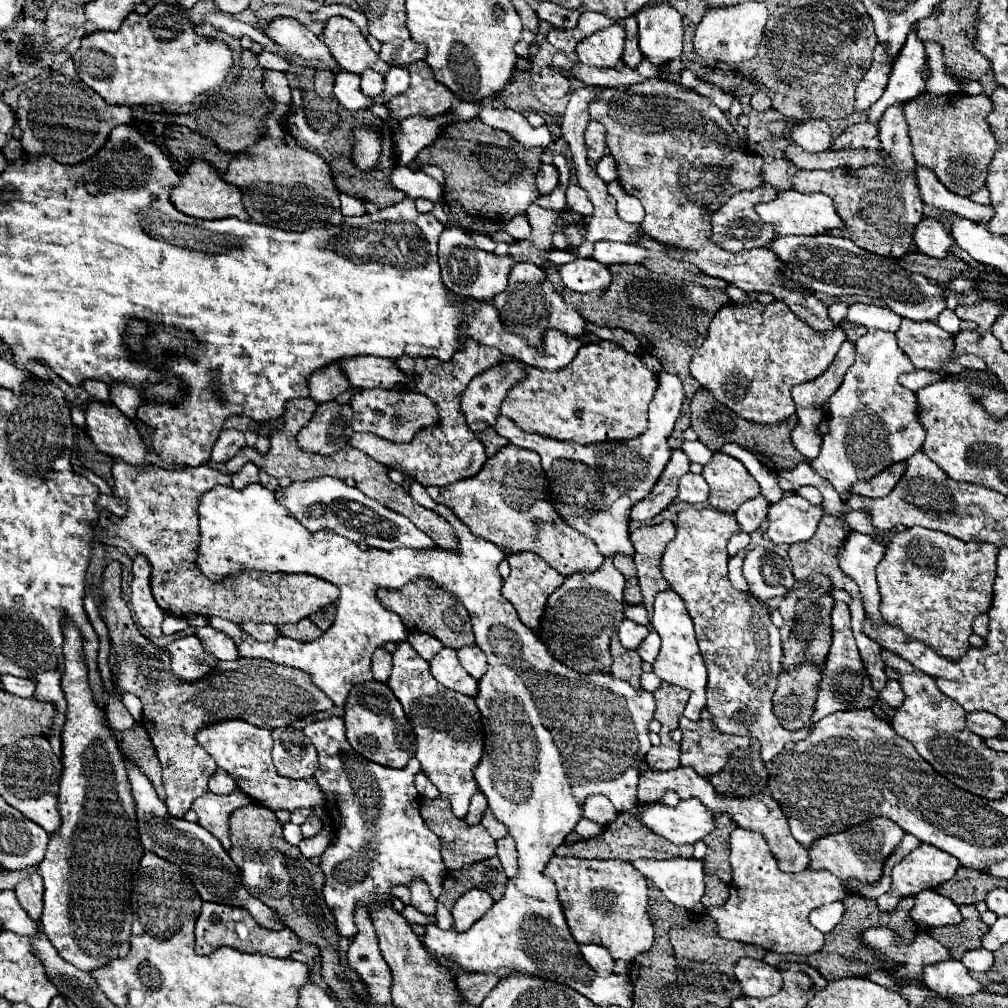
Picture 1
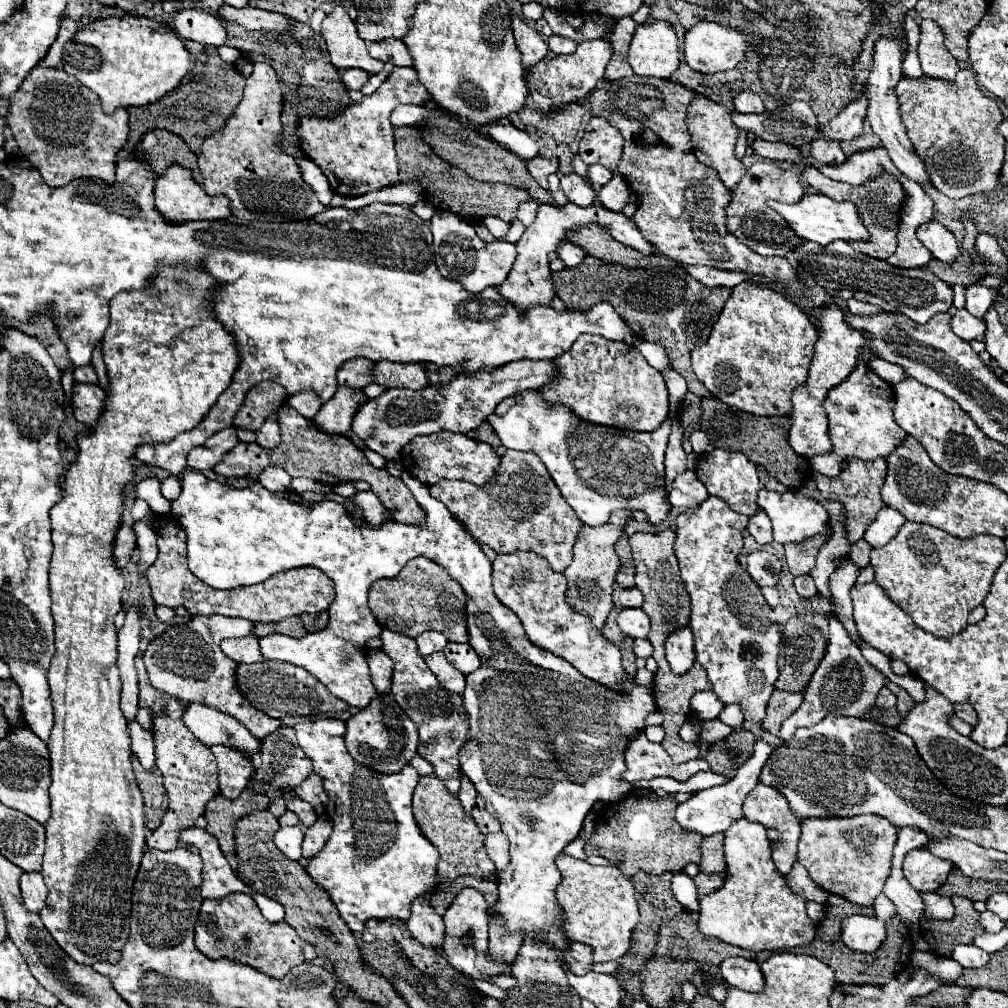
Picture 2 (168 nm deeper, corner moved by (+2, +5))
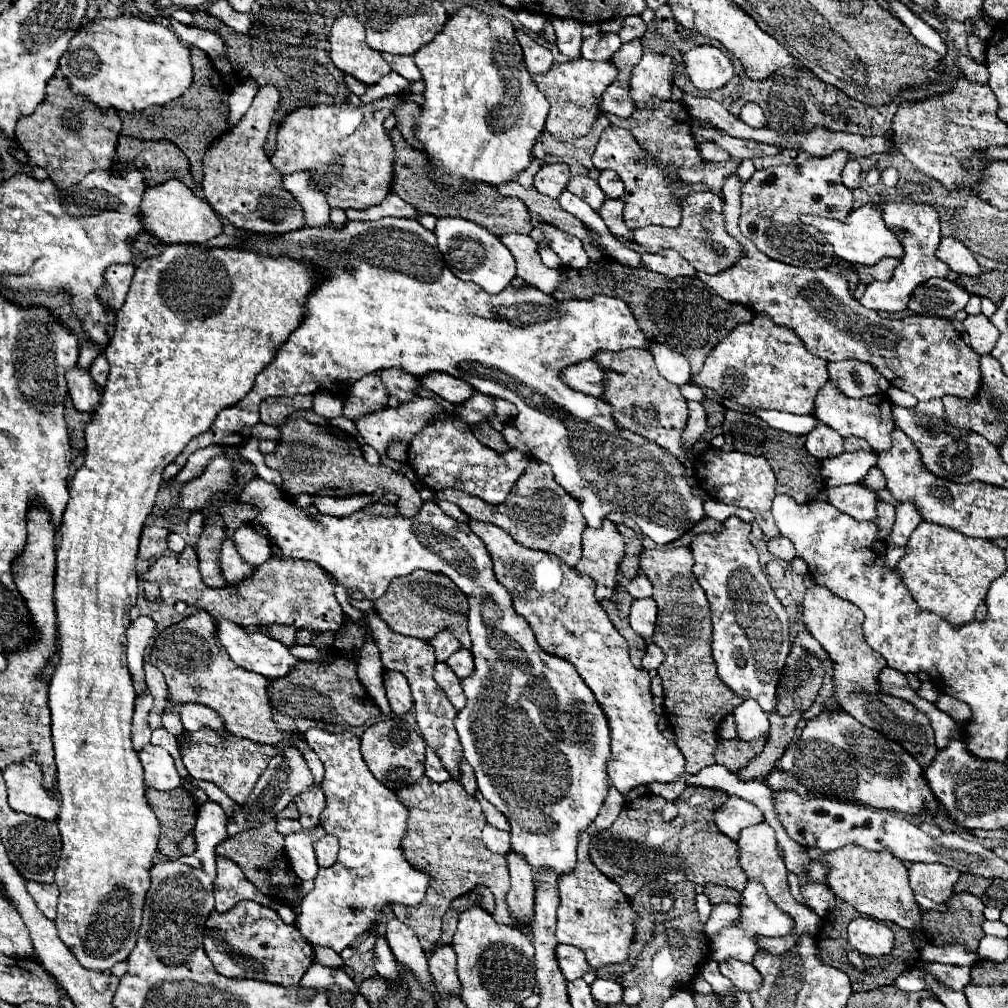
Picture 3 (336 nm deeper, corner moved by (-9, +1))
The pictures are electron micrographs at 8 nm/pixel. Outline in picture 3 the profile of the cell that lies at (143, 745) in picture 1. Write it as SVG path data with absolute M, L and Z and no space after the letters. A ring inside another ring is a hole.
M154 788L146 790L150 806L154 806L154 812L160 820L160 842L158 852L168 858L178 858L178 842L184 838L184 834L194 830L198 806L190 802L190 796L184 788L174 788L168 792L160 792Z

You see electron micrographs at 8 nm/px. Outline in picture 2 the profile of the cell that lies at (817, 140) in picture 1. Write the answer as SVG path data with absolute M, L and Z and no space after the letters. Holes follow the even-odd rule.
M815 138L811 142L811 156L819 164L841 164L845 162L845 154L837 142L825 140L825 138Z

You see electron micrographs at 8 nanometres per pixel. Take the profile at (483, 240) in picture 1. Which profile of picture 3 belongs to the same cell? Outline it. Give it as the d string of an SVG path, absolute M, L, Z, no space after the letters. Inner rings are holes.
M504 234L500 236L500 242L508 246L512 256L516 258L518 264L518 276L528 282L530 286L552 294L554 288L560 284L560 272L554 268L548 268L540 262L536 242L530 236L522 234Z

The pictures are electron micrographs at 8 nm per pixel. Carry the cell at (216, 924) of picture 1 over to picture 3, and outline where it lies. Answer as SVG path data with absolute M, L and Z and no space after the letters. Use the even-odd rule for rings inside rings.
M242 900L228 912L212 912L204 926L204 950L208 958L212 960L218 974L228 978L254 978L270 984L280 986L296 986L304 972L312 964L312 944L304 940L304 936L294 928L280 920L280 916L270 910L268 906L262 906L252 900Z

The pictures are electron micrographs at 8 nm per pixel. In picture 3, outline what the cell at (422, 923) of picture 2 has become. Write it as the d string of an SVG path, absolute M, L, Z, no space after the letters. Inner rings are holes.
M450 944L436 946L428 964L440 994L460 994L460 982L456 978L456 952Z

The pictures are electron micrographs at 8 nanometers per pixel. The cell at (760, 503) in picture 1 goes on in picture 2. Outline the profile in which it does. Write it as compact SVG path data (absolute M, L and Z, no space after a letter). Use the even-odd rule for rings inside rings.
M759 510L755 516L749 518L749 524L747 524L747 530L749 534L755 538L757 544L765 546L765 544L771 544L773 542L773 530L771 530L771 522L769 518L765 516L763 510Z

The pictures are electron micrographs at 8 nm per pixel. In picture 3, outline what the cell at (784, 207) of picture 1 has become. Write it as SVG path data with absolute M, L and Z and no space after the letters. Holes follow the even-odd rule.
M864 204L856 210L850 210L850 214L844 220L820 218L820 216L802 216L802 222L818 228L826 236L828 244L832 244L834 254L838 258L852 262L852 264L874 266L874 262L878 262L884 256L894 256L894 258L904 256L904 248L902 248L898 236L894 234L894 230L886 228L886 224L882 220L882 212L872 204Z

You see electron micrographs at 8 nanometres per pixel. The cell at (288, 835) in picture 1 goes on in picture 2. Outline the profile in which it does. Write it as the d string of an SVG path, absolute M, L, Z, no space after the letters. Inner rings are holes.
M301 824L279 828L275 834L275 846L293 862L301 862L301 842L305 828Z

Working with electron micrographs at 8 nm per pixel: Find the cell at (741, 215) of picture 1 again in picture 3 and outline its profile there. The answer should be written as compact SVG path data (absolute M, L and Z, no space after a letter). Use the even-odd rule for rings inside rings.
M844 148L822 158L808 158L800 166L772 166L762 168L752 174L752 178L742 186L742 214L740 232L750 238L760 252L784 264L808 266L808 268L828 268L836 260L832 246L824 242L824 236L800 222L800 216L813 215L824 218L846 218L852 210L854 196L842 184L840 172L848 162L848 152Z

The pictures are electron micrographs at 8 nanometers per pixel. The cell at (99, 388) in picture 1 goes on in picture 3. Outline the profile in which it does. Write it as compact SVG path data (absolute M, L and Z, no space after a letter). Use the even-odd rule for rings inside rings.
M98 354L96 360L94 360L94 364L90 366L90 376L92 376L92 380L94 380L98 386L104 388L104 384L106 384L106 376L108 376L108 370L110 370L110 364L108 364L106 356L104 356L104 354Z

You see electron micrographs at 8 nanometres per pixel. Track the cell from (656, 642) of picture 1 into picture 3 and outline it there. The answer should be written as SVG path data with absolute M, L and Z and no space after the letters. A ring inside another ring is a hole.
M654 642L648 644L646 654L644 654L644 658L642 658L644 670L656 670L656 668L662 664L662 660L664 660L664 652L660 650L660 646L654 644Z

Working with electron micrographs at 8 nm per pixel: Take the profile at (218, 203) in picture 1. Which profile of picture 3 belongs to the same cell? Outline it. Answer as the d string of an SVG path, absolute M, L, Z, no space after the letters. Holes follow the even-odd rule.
M172 178L160 186L154 186L154 188L146 188L144 200L140 204L140 216L142 216L146 232L158 236L164 244L180 244L180 242L198 244L198 242L206 242L206 240L220 236L224 230L222 220L214 212L214 208L208 202L200 200L178 178Z

